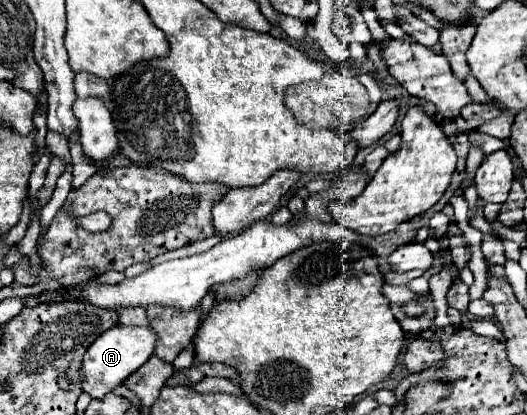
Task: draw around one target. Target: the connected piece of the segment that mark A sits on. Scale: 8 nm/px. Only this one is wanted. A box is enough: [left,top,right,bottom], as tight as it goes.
[82,325,158,399]

